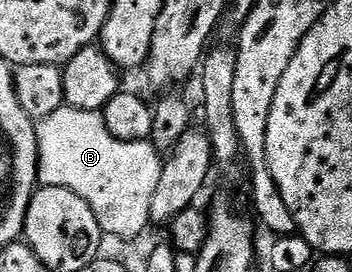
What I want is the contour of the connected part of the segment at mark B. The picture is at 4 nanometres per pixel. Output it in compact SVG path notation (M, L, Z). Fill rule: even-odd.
M64 106L61 110L51 113L51 117L40 120L37 123L37 143L41 146L41 165L39 168L39 179L46 187L62 187L63 189L71 189L71 193L75 193L79 197L83 197L83 201L87 201L87 205L91 205L91 209L95 213L95 217L99 221L102 232L106 236L114 235L117 239L133 239L136 235L141 235L145 231L145 226L150 226L151 220L151 199L155 197L155 187L159 185L161 170L163 168L163 159L152 142L147 143L128 143L127 141L119 141L108 131L108 125L105 123L104 114L101 111L80 111L71 106Z

